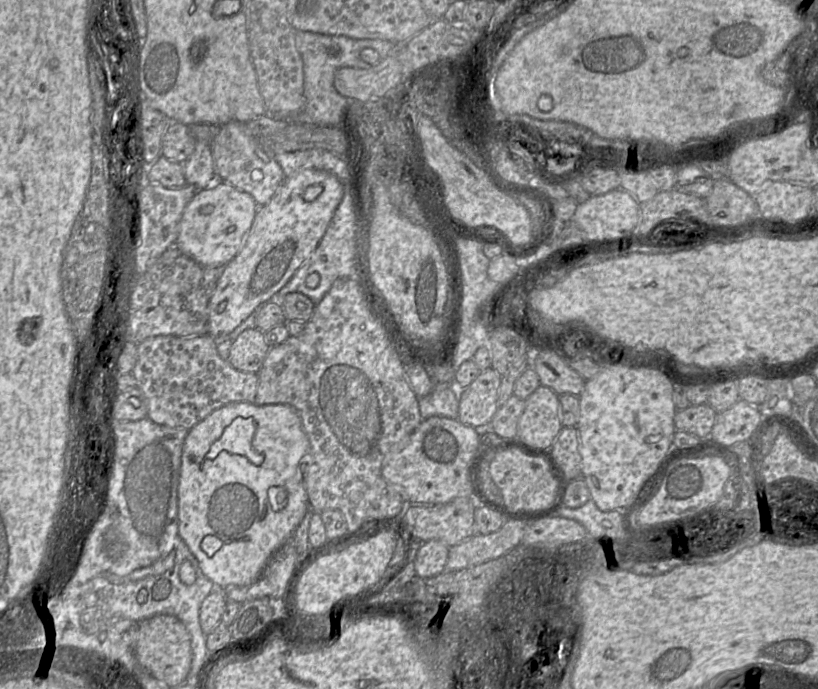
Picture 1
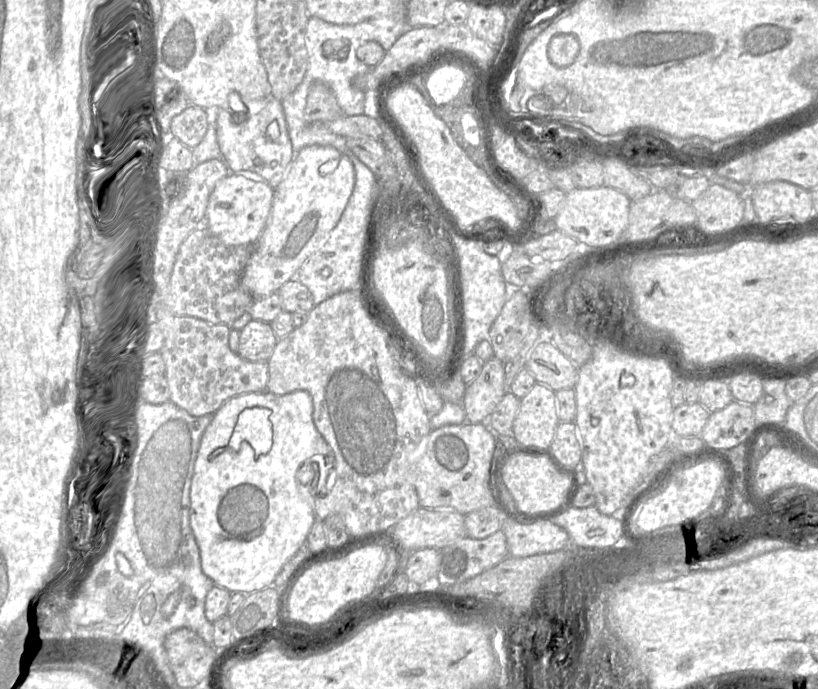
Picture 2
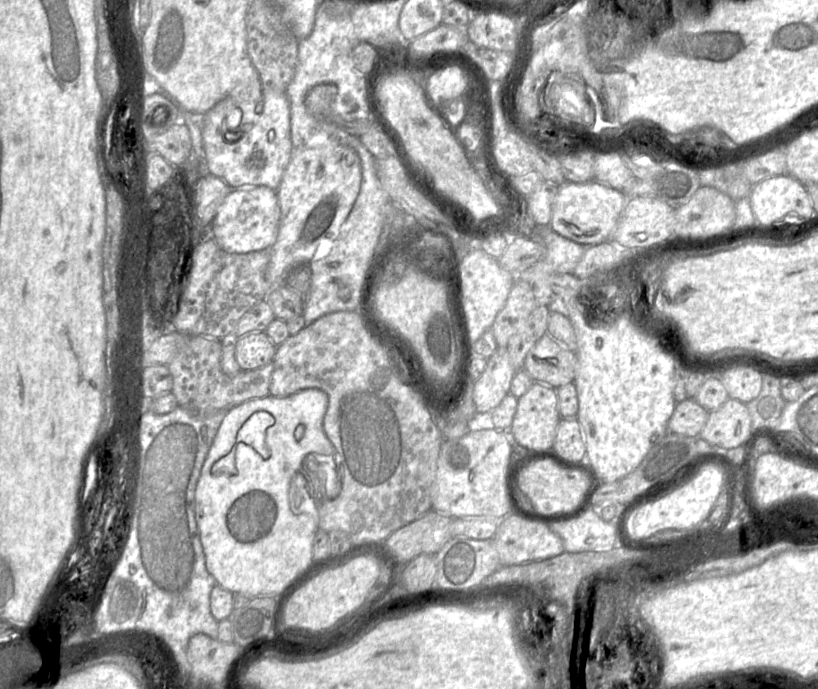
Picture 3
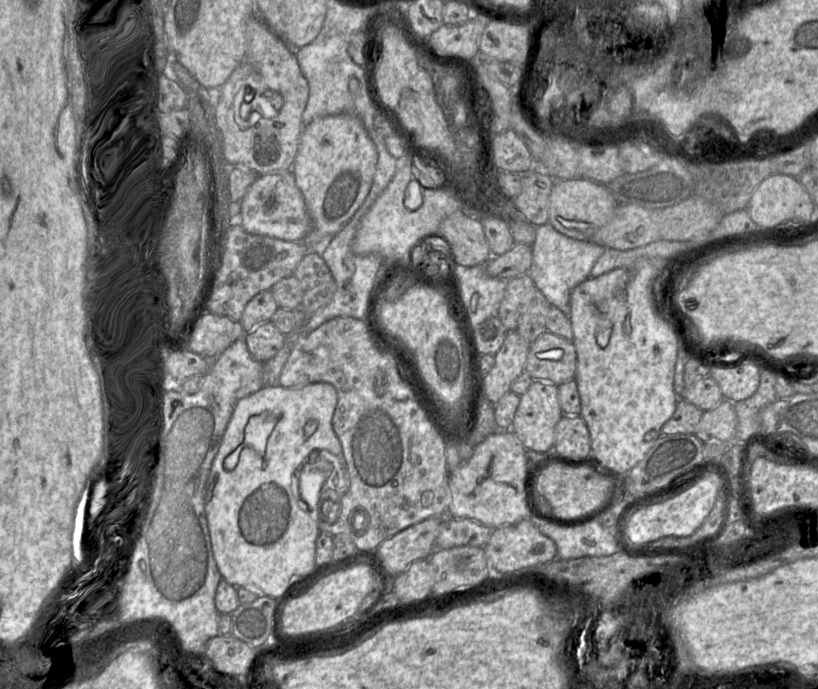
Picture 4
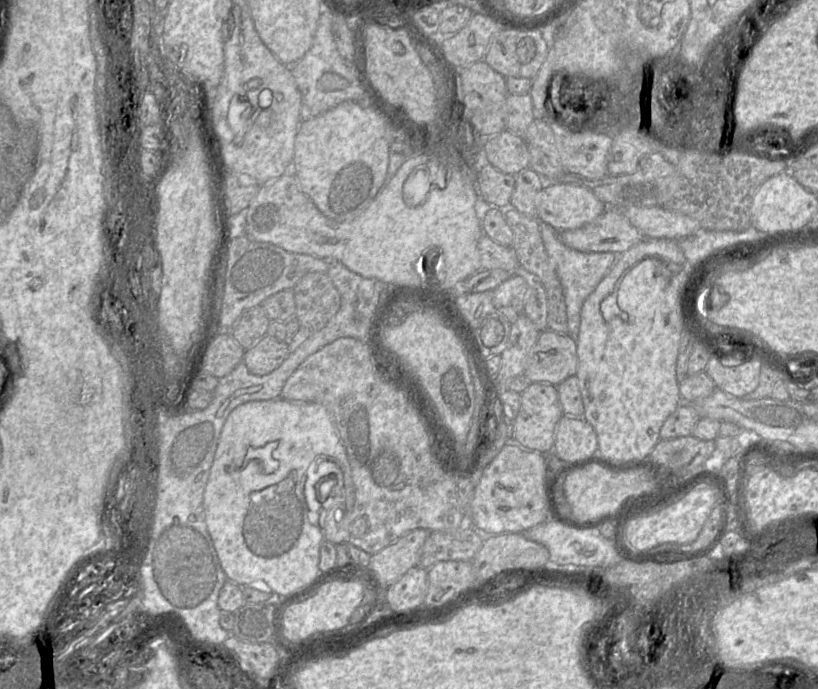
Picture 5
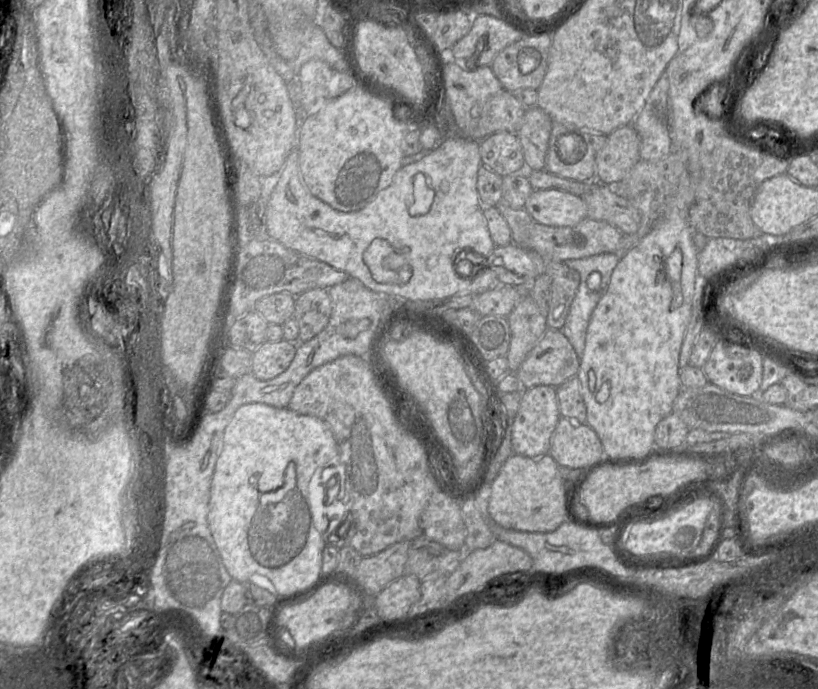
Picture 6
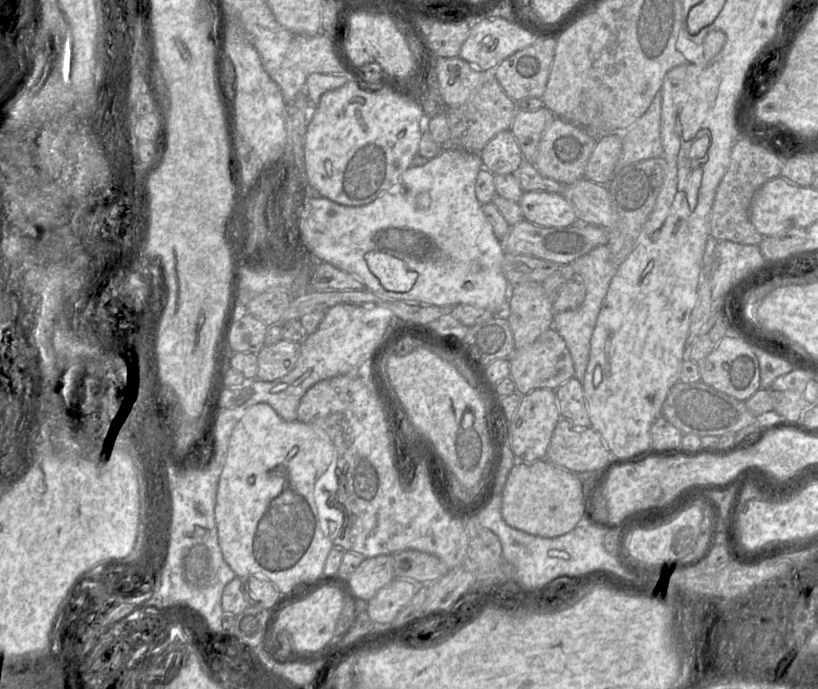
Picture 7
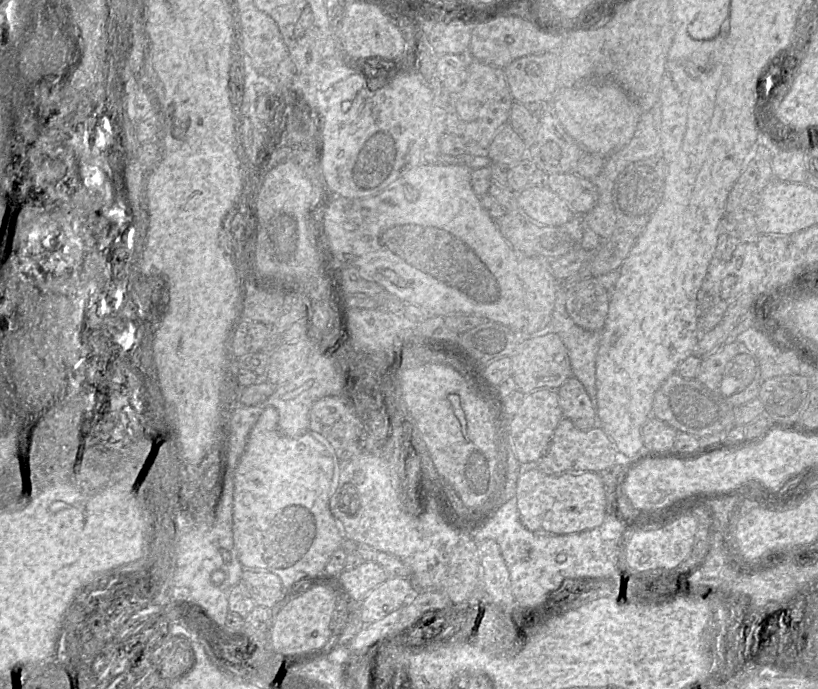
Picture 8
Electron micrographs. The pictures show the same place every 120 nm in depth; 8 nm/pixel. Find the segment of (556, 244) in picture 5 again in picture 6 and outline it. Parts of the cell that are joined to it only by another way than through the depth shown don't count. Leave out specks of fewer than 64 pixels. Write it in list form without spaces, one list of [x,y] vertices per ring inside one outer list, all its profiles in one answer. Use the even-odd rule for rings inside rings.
[[[602,253],[590,257],[563,261],[567,267],[577,271],[580,275],[580,283],[577,292],[571,303],[565,323],[561,328],[562,333],[574,348],[579,361],[584,352],[586,332],[591,315],[597,303],[607,290],[611,274],[616,267],[619,258],[620,257],[615,253]]]

